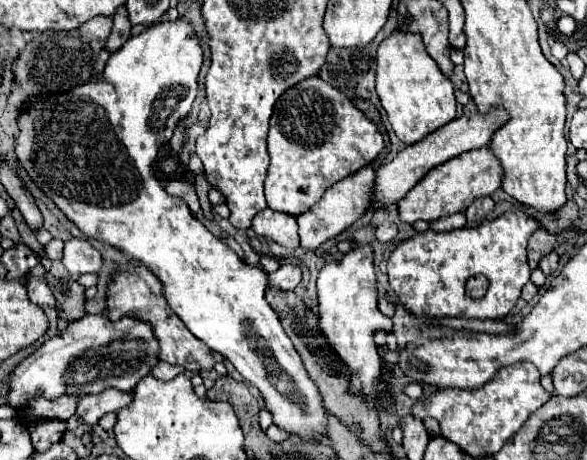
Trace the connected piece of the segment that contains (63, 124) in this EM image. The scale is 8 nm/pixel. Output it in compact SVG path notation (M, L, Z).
M183 17L159 21L141 35L129 37L127 43L107 59L101 77L91 79L65 95L35 99L23 113L21 133L17 137L17 157L25 171L37 171L43 193L87 237L117 247L151 267L153 275L163 285L169 307L197 339L231 361L243 379L259 389L265 409L279 429L297 435L301 441L321 443L327 429L321 393L307 375L299 353L285 335L275 311L265 301L269 275L255 265L243 263L233 249L209 233L205 225L191 215L181 197L167 195L155 171L159 149L173 135L179 117L185 117L191 111L201 65L203 47L193 25Z

